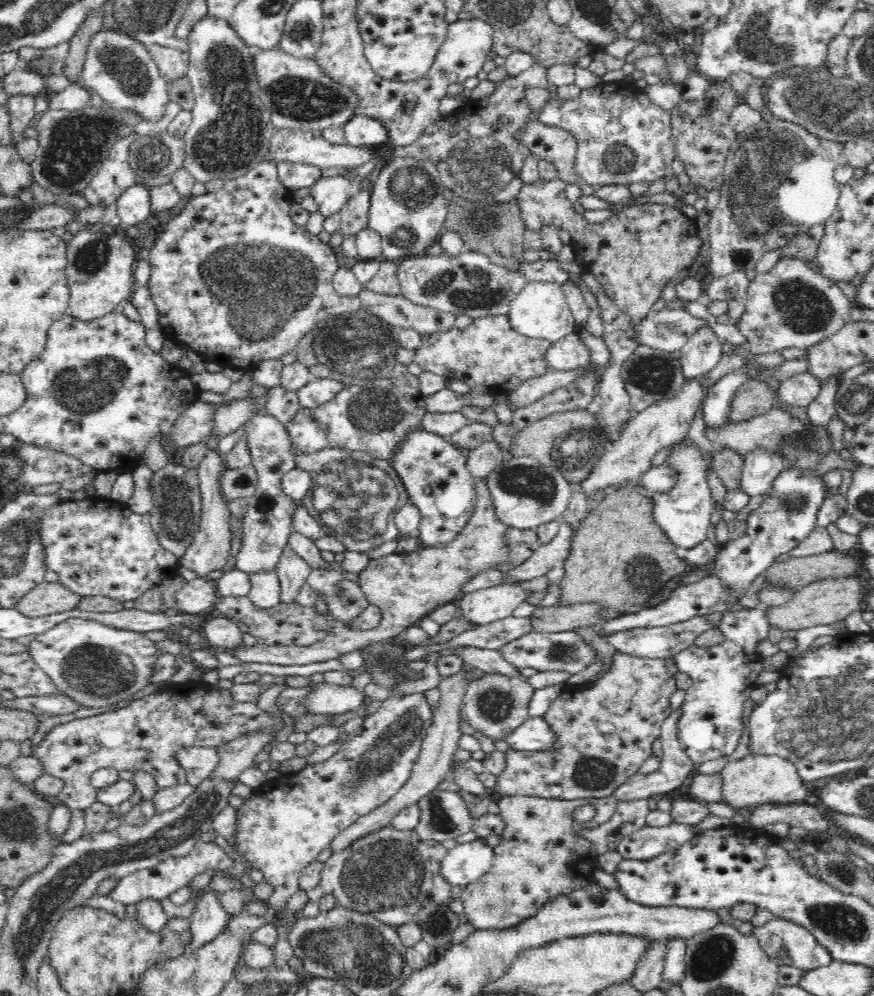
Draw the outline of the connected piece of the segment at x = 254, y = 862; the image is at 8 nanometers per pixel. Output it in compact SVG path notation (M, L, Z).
M392 691L390 697L383 702L382 707L375 714L372 714L372 716L368 716L368 718L365 719L364 726L360 730L348 734L345 740L341 742L342 746L340 746L340 750L332 757L323 762L311 765L307 764L298 772L277 776L275 779L267 781L263 786L255 788L253 796L246 798L244 804L236 810L236 829L233 841L230 842L230 844L232 844L234 850L242 855L242 858L248 862L249 866L251 866L251 870L259 870L262 872L263 880L274 886L273 895L269 900L270 904L272 904L279 913L283 913L286 910L285 907L288 898L290 898L294 892L298 892L298 890L301 889L299 882L302 870L304 870L310 862L314 862L322 850L331 848L332 841L340 834L340 832L346 830L349 826L352 826L352 824L354 824L360 817L366 816L366 814L373 812L376 808L383 806L388 800L391 800L410 778L413 766L416 764L416 761L420 756L422 744L424 738L426 738L428 728L432 725L433 708L429 706L425 694L410 694L410 696L402 696L402 698L395 696L395 694L396 692Z

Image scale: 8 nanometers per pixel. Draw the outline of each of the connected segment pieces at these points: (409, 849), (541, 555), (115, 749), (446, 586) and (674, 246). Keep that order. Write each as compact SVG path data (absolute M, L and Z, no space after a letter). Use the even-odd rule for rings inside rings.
M388 825L354 840L348 848L330 856L322 868L319 886L325 894L334 896L336 904L374 915L383 923L397 928L412 922L427 904L446 905L453 900L451 884L441 873L442 860L448 851L442 842L423 841L415 828L400 830Z
M561 522L560 530L555 538L537 548L524 564L507 572L509 578L530 581L548 574L554 568L561 568L570 554L574 535L574 529Z
M203 680L168 684L161 691L134 700L125 708L72 720L50 730L33 755L44 765L45 772L65 783L59 798L70 809L85 811L96 804L90 785L93 772L100 769L144 770L152 774L159 789L188 782L177 752L184 748L220 747L251 731L269 727L280 729L283 721L270 717L256 703L240 703L230 689L211 686Z
M486 480L476 481L477 499L474 512L454 540L446 545L438 543L434 546L421 546L406 555L395 552L370 559L366 570L359 573L359 585L366 594L369 604L382 609L382 620L376 628L362 631L335 625L322 640L310 646L265 645L258 642L253 647L242 645L230 653L239 658L242 663L268 662L268 664L282 666L307 665L312 662L338 659L344 653L358 651L358 648L362 646L395 639L439 606L458 602L464 595L462 587L469 583L471 578L490 569L497 569L510 552L510 547L505 542L509 526L496 517L492 495L488 491Z
M560 179L550 181L538 181L530 186L523 186L516 202L520 203L522 219L526 223L526 234L524 234L524 247L528 255L539 252L544 243L540 230L547 225L556 226L558 229L566 230L571 235L574 255L585 271L594 274L601 288L633 321L642 321L647 314L652 312L652 306L661 297L663 290L670 280L685 268L690 268L696 257L700 254L702 240L698 236L698 228L694 219L687 218L683 212L678 212L666 204L646 203L631 206L614 214L605 222L590 224L585 218L577 214L573 204L566 197L565 187Z

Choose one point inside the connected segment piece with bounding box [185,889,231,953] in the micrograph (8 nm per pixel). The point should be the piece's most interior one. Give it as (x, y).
(209, 919)

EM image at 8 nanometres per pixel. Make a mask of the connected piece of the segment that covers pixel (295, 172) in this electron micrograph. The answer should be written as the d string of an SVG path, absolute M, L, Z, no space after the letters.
M280 160L277 167L280 181L290 192L302 188L311 188L316 181L322 178L321 169L302 162Z

